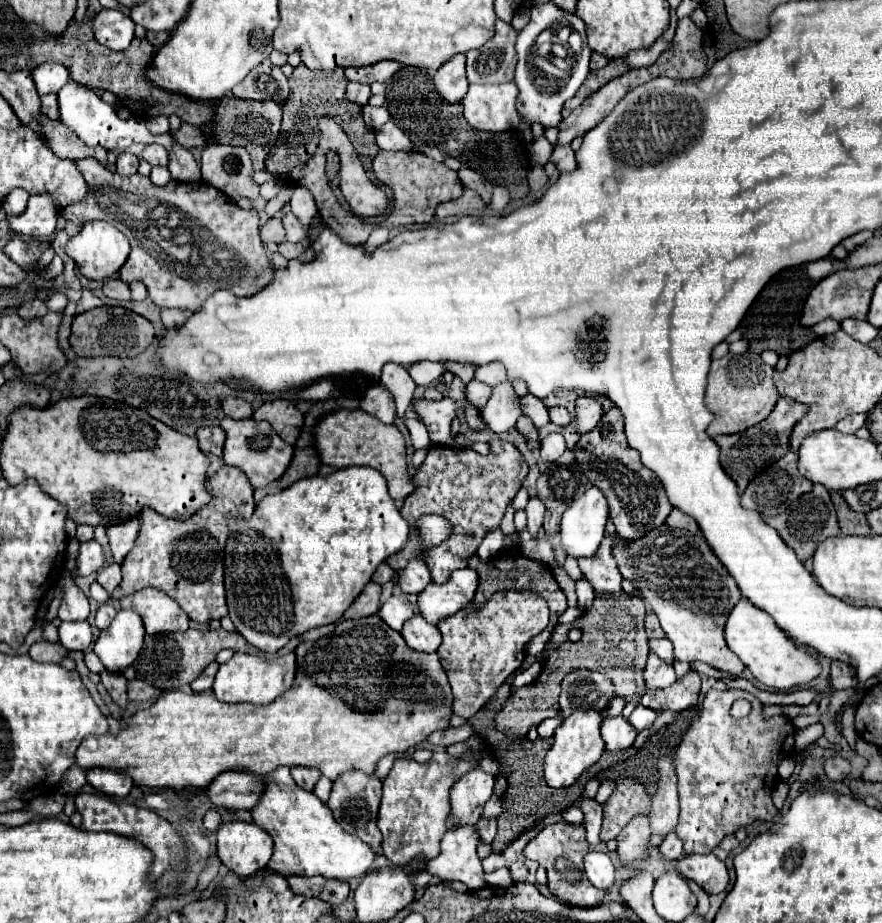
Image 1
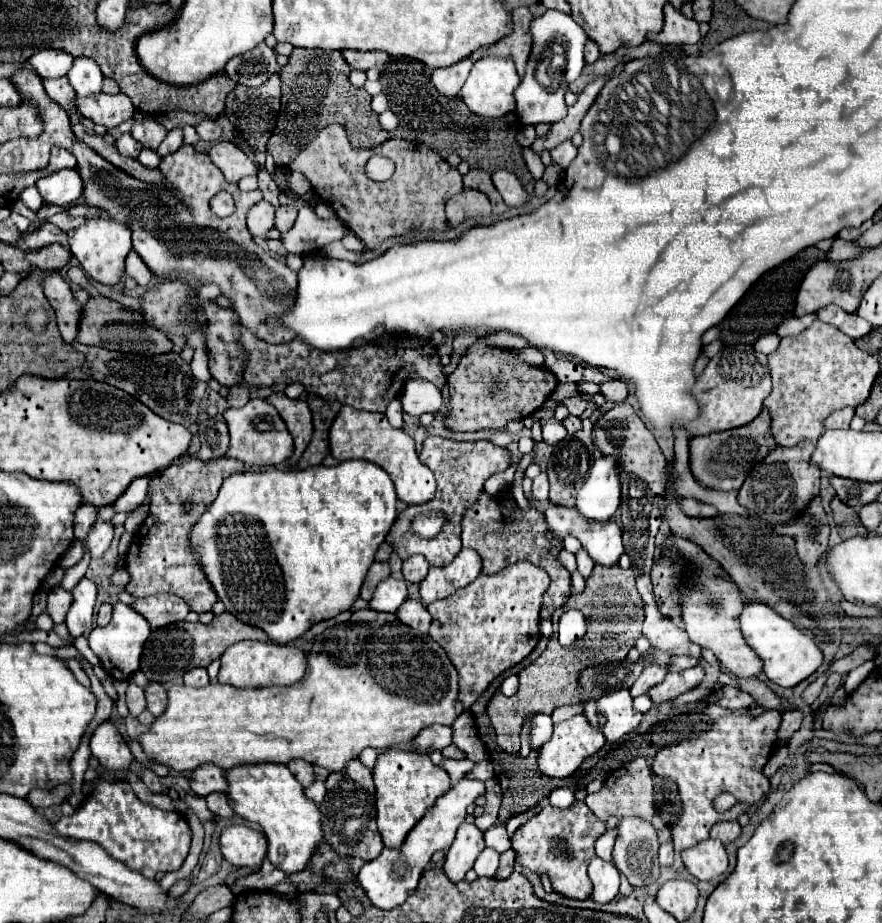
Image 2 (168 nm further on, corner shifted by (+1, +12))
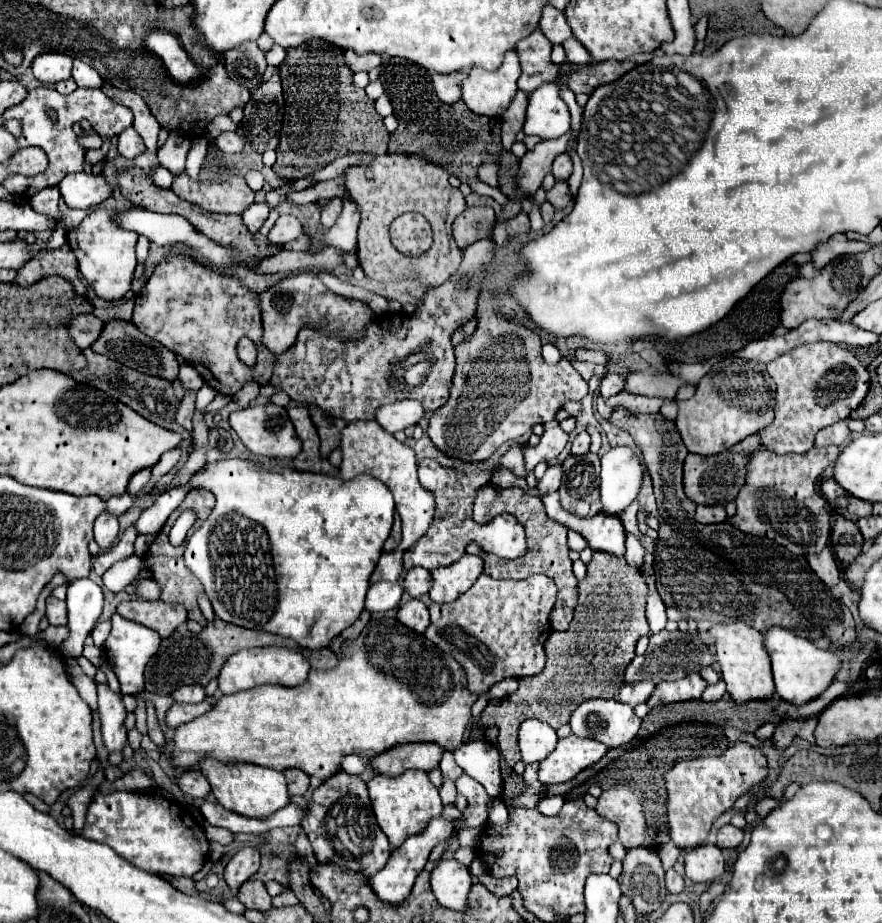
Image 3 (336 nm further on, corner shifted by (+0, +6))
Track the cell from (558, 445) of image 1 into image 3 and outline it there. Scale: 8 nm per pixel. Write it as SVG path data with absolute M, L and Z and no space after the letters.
M550 424L550 426L546 426L546 432L540 438L540 444L536 448L522 445L524 446L526 475L534 470L538 462L542 462L542 460L548 462L548 460L556 458L564 450L566 442L568 442L568 434L558 424Z

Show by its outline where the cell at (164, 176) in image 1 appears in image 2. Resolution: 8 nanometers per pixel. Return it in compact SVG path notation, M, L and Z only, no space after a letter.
M173 128L173 130L167 134L167 138L161 142L161 146L157 148L157 152L159 152L159 156L163 158L165 154L171 154L171 152L175 152L175 150L177 150L181 144L183 144L181 128Z

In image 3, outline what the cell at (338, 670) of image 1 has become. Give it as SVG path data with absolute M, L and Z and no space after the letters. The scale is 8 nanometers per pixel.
M382 616L378 620L372 620L364 626L362 634L348 642L346 648L342 648L342 660L338 660L338 666L332 670L312 670L308 674L306 684L298 686L298 688L282 688L282 686L256 686L252 690L246 692L238 692L238 694L230 694L230 696L222 696L216 702L216 708L208 714L204 714L202 718L196 718L188 724L182 724L176 728L176 736L174 736L174 752L172 752L172 766L174 768L196 768L196 764L204 758L216 758L220 762L252 762L252 764L262 764L274 770L286 770L286 768L300 768L310 776L316 776L320 780L330 778L332 774L336 774L340 770L340 760L348 754L360 754L364 758L372 758L396 744L404 744L404 742L434 742L440 744L442 748L448 750L456 750L462 742L464 742L464 734L470 726L470 718L472 718L472 706L478 700L478 694L470 694L466 690L466 672L462 670L462 666L446 652L438 650L430 640L426 640L422 634L406 628L404 624L400 624L394 616Z

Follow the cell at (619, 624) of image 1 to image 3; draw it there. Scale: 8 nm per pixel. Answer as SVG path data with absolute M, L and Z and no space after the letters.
M594 552L592 560L588 564L586 578L580 580L580 600L578 600L578 606L574 610L574 620L570 622L568 630L552 632L550 638L546 640L548 662L546 662L544 670L538 676L522 678L520 688L514 694L502 698L498 704L488 702L488 706L480 714L480 720L476 722L476 726L474 726L472 734L468 736L468 740L484 740L484 730L490 728L490 726L498 726L498 730L500 730L500 736L498 736L500 752L502 752L506 764L514 766L520 760L518 730L520 730L520 724L524 720L536 718L540 722L546 722L554 730L558 730L560 726L564 726L568 722L572 710L578 704L582 704L584 700L590 700L590 698L614 698L618 694L620 686L624 684L624 672L626 672L628 664L636 656L635 648L638 638L647 636L650 631L646 616L644 616L646 594L648 594L648 586L646 586L644 578L642 578L640 570L630 566L630 564L626 564L624 556Z

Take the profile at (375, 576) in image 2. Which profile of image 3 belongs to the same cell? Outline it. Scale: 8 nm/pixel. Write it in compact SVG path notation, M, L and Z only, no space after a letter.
M374 420L370 422L352 422L342 430L342 464L340 464L340 478L342 480L352 480L360 474L370 474L374 478L378 478L380 482L384 482L390 492L394 494L394 502L396 502L396 510L402 518L402 540L396 546L396 550L392 552L384 552L378 560L376 570L370 576L370 582L380 582L380 580L388 580L388 582L396 582L400 578L402 572L402 554L406 550L410 550L414 546L414 542L426 534L428 526L432 524L432 514L434 514L434 496L430 492L426 492L420 482L418 482L418 474L416 474L416 456L414 450L402 442L398 442L392 434L388 434L386 430L382 430Z

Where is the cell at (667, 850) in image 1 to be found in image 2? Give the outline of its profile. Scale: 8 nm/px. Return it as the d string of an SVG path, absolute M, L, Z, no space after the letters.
M665 842L659 848L659 862L663 866L671 866L673 864L673 842Z

